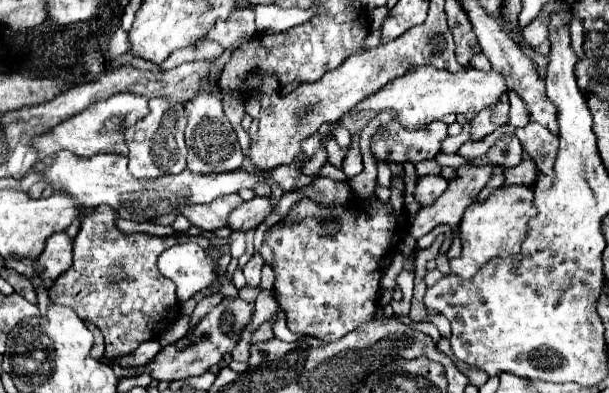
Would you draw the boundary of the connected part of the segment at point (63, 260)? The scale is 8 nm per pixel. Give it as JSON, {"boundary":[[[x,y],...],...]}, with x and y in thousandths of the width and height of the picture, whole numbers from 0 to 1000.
{"boundary":[[[92,593],[79,608],[76,634],[59,659],[59,695],[72,715],[89,715],[118,674],[118,613],[108,593]]]}

